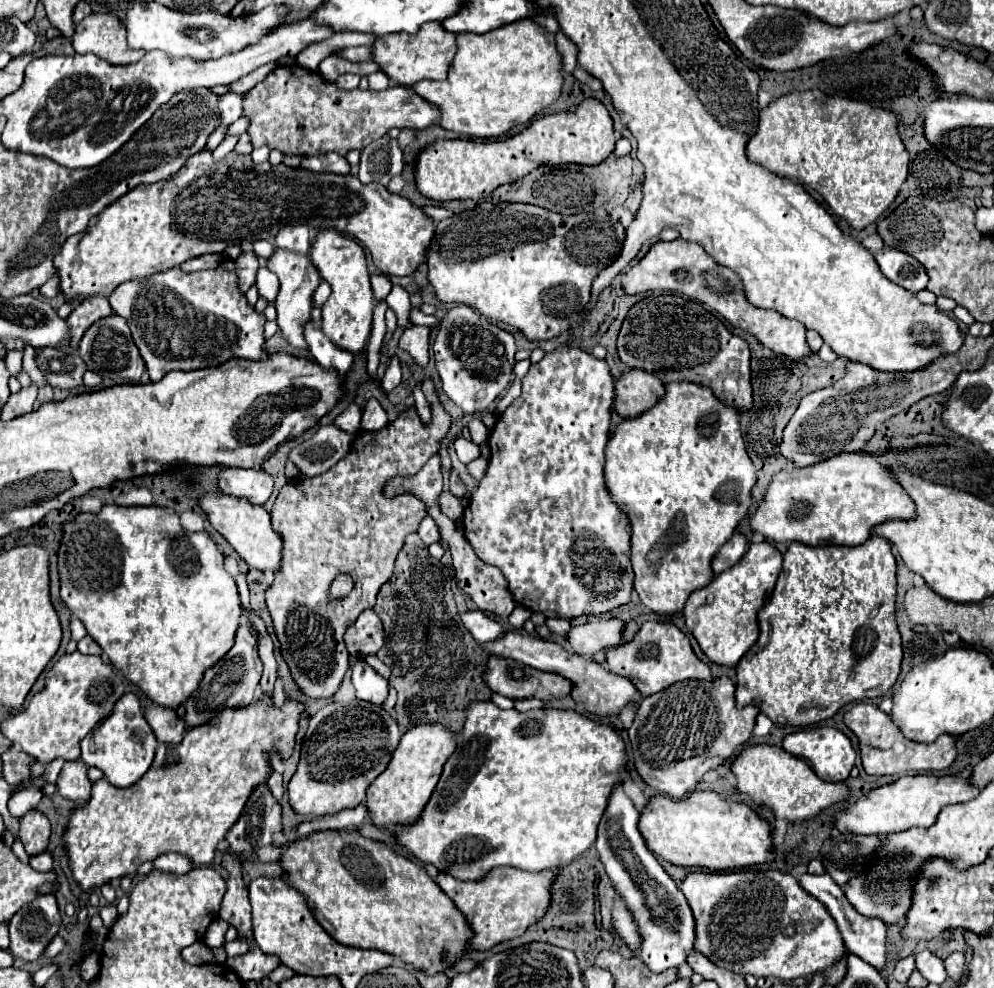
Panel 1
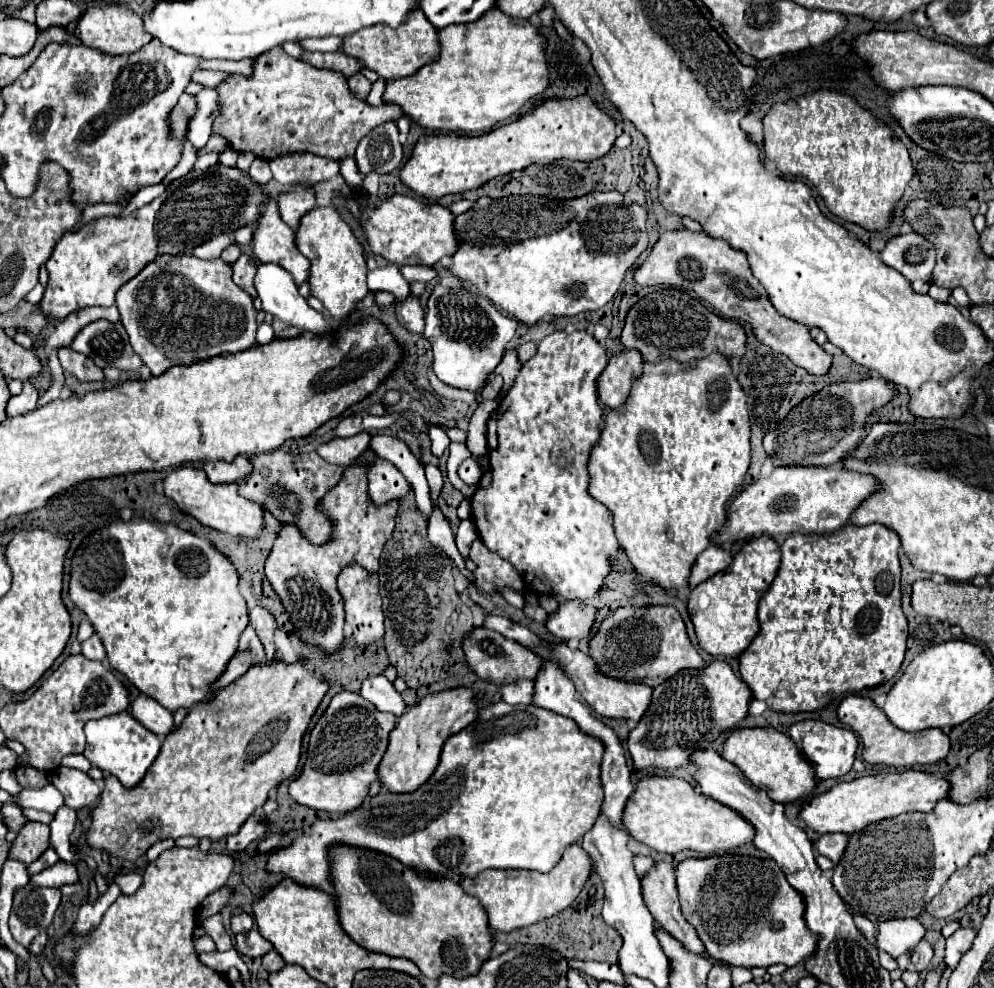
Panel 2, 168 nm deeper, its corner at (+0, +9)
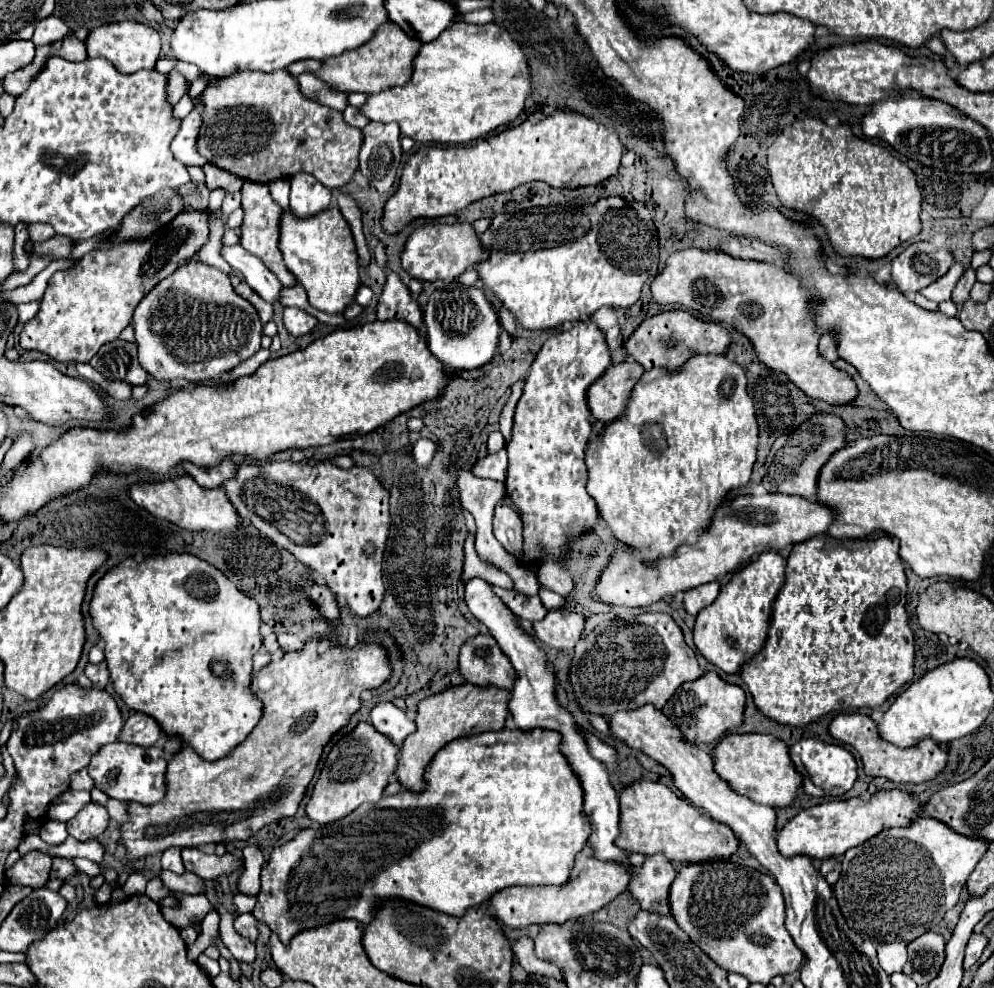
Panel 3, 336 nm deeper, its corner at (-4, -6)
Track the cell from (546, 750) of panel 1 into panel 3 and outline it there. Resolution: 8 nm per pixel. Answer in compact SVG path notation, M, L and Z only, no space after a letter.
M534 729L532 733L528 731L492 731L492 733L478 733L478 735L466 735L450 741L446 747L442 747L434 757L432 763L426 767L424 773L424 783L426 787L422 791L408 791L402 789L400 793L392 797L382 797L378 803L370 807L370 803L364 803L358 807L354 813L346 815L344 819L338 819L338 823L328 823L328 825L318 825L318 827L308 827L298 831L298 835L276 847L268 861L262 867L262 889L258 893L256 905L252 909L252 915L270 927L272 933L280 937L282 943L290 943L294 935L306 929L314 929L320 925L328 925L338 919L356 919L360 923L370 923L374 917L374 911L382 907L382 903L390 899L402 899L402 901L412 901L416 905L442 911L448 915L464 915L470 907L478 907L480 903L488 901L496 891L512 887L512 885L564 885L568 881L568 875L574 867L574 857L576 853L584 847L586 839L590 837L590 825L586 823L586 817L582 815L582 787L578 783L578 777L572 775L572 769L564 755L560 753L560 735L556 731L542 731Z

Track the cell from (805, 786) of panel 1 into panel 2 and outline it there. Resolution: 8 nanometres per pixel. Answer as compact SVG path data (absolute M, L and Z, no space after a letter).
M774 728L734 730L724 742L722 758L736 764L754 786L766 790L768 796L780 804L788 804L802 796L808 796L818 782L814 776L814 768L810 768L806 756L802 756L802 752L786 734Z

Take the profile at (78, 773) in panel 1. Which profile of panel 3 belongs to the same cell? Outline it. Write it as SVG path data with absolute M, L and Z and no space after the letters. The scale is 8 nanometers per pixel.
M88 803L74 819L68 821L68 833L78 841L96 839L108 827L108 811L98 803Z

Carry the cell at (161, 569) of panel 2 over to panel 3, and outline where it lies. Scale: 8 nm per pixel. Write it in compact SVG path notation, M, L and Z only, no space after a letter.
M190 553L156 555L156 557L146 559L144 563L134 563L132 559L126 559L124 563L120 563L112 571L108 571L98 581L98 585L94 589L92 603L90 603L90 615L92 615L94 629L100 633L100 637L106 643L104 653L106 653L106 663L108 663L108 669L110 669L110 679L112 679L116 695L130 709L140 711L140 713L150 715L152 719L156 719L156 723L162 727L162 731L168 737L180 737L180 741L184 745L190 745L202 759L216 761L216 759L226 757L258 725L258 721L262 717L262 701L258 701L258 697L250 689L250 681L252 681L252 657L258 653L258 649L262 645L262 635L260 635L262 621L260 621L258 603L250 595L244 595L226 575L222 575L222 571L218 571L210 563L198 559L196 555L190 555Z

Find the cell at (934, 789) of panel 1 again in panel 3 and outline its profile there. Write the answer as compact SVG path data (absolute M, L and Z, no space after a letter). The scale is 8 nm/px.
M892 789L892 791L878 791L872 795L870 801L862 801L858 797L848 799L848 801L824 801L820 805L808 807L800 811L794 819L790 819L776 837L778 851L786 857L794 855L806 855L810 859L830 859L830 857L840 857L844 855L850 847L856 847L870 837L878 835L884 829L890 827L906 827L910 821L918 815L920 803L916 797Z

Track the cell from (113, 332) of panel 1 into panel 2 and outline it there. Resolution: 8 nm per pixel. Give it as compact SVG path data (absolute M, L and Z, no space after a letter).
M90 322L78 332L70 348L90 356L90 360L94 360L94 364L100 368L114 366L120 370L138 370L142 366L142 360L128 342L122 322Z

